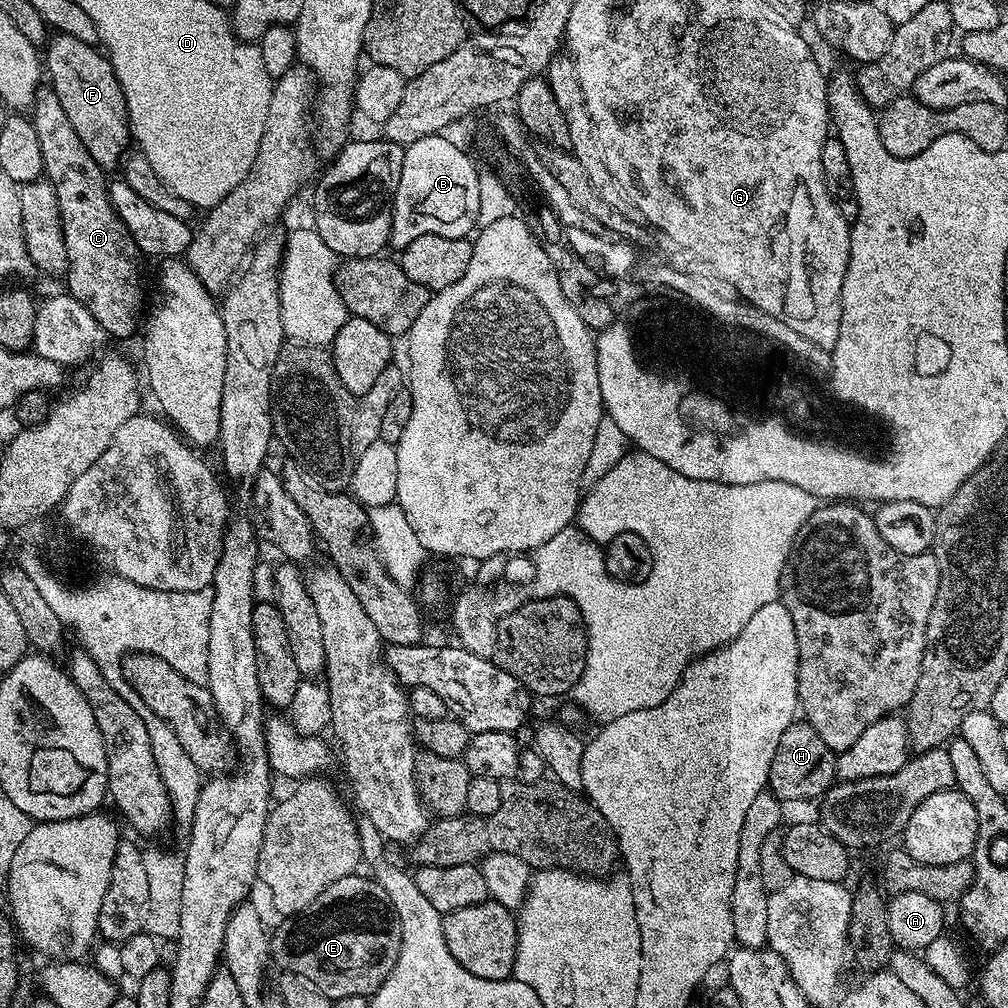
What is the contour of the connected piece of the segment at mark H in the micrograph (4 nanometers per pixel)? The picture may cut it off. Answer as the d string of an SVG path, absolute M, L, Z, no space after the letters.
M793 722L784 731L782 738L778 738L778 750L774 750L774 758L770 762L767 787L781 802L815 801L837 783L836 757L837 753L832 752L826 742L822 742L814 726L806 722Z

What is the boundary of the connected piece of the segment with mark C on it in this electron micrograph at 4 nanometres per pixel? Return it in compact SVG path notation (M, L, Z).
M51 86L36 89L30 119L34 134L38 134L38 147L42 150L44 176L58 200L68 259L67 295L82 302L82 306L98 318L109 337L132 336L136 328L138 332L145 307L144 292L140 289L141 257L132 235L110 202L109 181L104 180L105 169L96 164L94 158L90 158L90 150L82 146L82 138L78 138L74 126L70 126L70 118L66 118L66 110L62 110L62 102L58 102L58 94L54 94Z

